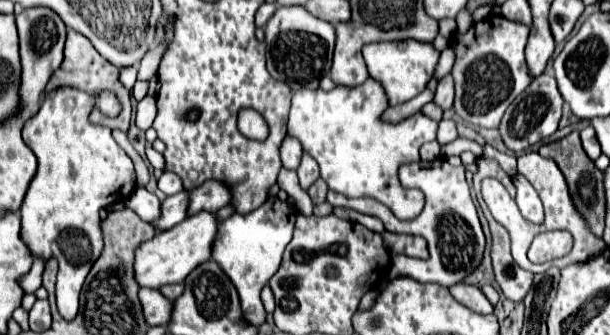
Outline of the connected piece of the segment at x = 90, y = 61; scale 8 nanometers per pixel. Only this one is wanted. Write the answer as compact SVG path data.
M67 29L67 41L65 41L65 59L61 63L61 67L51 75L51 81L47 83L47 89L45 93L57 89L57 87L77 87L77 89L85 89L87 93L95 95L95 93L101 93L101 91L111 91L117 95L117 99L121 101L121 113L113 119L107 119L105 125L109 129L121 129L121 131L127 131L129 129L129 121L131 121L131 93L127 89L123 89L123 85L119 85L119 69L115 65L111 65L107 59L103 59L97 49L91 45L91 41L73 31L73 29Z

